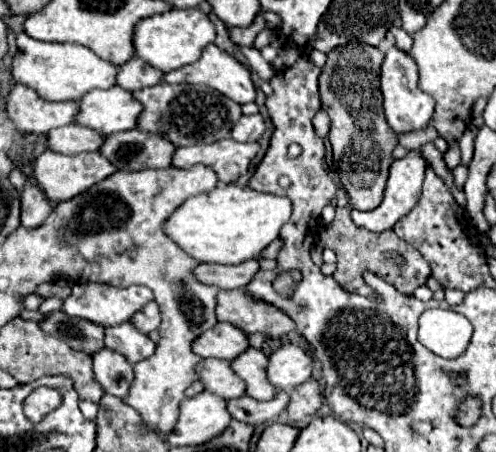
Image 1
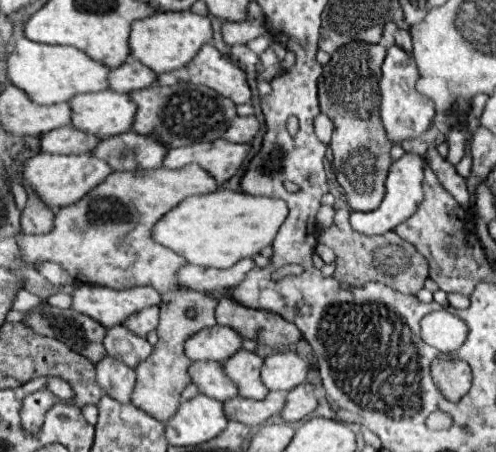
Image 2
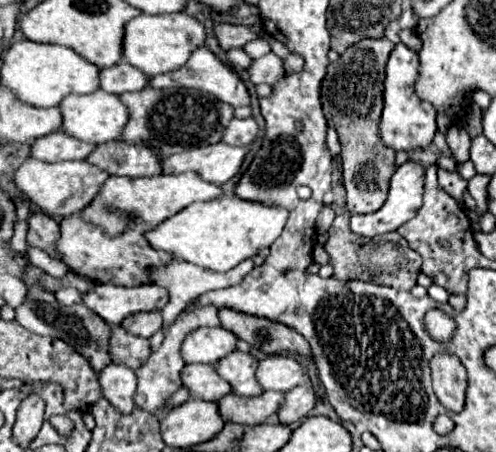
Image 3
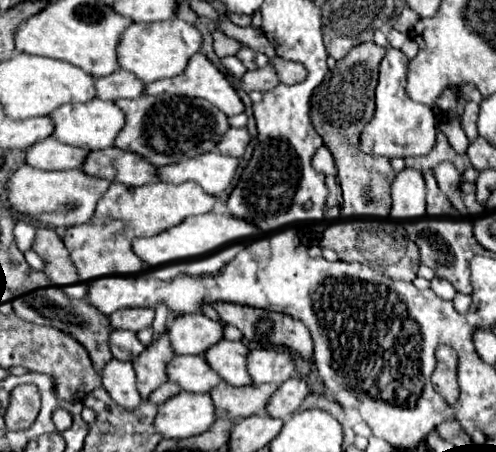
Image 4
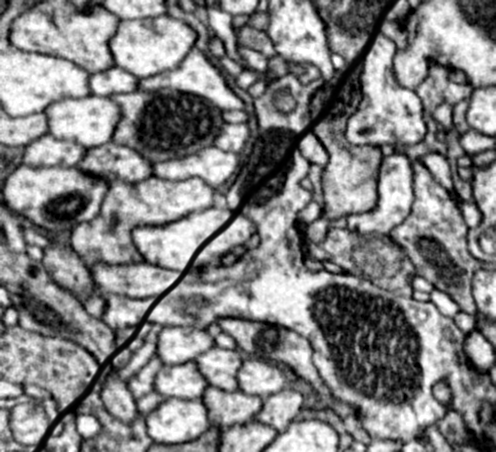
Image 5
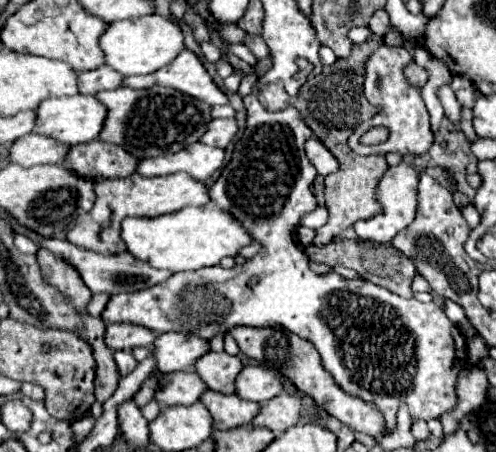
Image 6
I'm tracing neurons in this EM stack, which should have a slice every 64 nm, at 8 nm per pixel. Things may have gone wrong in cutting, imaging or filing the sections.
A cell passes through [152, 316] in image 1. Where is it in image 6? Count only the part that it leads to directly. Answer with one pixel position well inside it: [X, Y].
[120, 337]

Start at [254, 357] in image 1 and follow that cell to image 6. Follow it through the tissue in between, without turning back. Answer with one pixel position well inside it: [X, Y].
[218, 370]

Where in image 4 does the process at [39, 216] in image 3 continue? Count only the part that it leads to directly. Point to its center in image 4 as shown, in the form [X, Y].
[58, 262]

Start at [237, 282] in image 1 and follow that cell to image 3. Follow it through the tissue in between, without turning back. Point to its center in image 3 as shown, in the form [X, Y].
[186, 282]

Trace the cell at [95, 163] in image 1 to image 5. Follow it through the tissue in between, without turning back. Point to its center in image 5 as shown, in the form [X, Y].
[58, 199]

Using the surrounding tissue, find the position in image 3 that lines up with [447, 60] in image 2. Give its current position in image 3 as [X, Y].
[453, 60]

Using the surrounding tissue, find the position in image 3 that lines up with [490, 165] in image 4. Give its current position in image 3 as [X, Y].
[489, 163]

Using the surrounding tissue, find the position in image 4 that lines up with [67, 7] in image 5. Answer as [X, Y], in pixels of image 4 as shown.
[65, 12]

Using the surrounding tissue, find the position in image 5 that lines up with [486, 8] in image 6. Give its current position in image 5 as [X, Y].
[478, 2]

